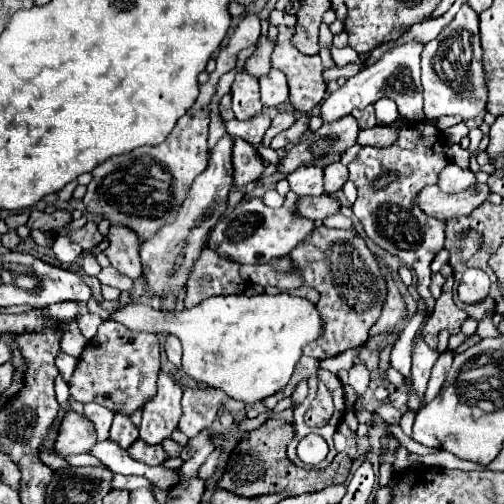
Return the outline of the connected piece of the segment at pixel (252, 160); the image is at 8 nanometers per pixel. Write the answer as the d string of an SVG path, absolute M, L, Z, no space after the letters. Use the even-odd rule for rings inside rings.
M234 138L232 144L232 166L234 166L234 186L246 186L260 178L264 172L264 162L254 156L254 146L242 138Z

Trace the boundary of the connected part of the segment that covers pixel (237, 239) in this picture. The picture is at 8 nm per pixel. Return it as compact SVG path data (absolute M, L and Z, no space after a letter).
M288 192L284 198L284 204L280 208L270 208L262 202L262 198L240 202L232 212L224 214L218 224L214 226L208 246L216 248L218 254L228 256L230 260L236 260L240 264L266 264L274 258L288 256L300 242L304 242L312 230L314 222L298 214L296 210L298 196L294 192Z

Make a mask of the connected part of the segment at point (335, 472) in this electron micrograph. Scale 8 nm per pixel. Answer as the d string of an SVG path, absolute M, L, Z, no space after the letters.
M270 418L258 430L248 432L246 438L242 438L240 446L234 450L236 454L230 456L230 462L218 486L234 494L240 494L240 496L260 496L266 492L284 492L284 490L298 496L304 492L322 490L330 484L346 482L350 474L350 466L352 466L352 460L346 452L338 452L334 462L326 466L324 470L302 470L294 466L286 456L286 446L292 440L292 436L294 436L292 424L278 420L278 418Z

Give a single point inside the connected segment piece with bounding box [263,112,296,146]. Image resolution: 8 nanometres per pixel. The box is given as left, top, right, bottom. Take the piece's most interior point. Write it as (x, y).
(284, 120)

